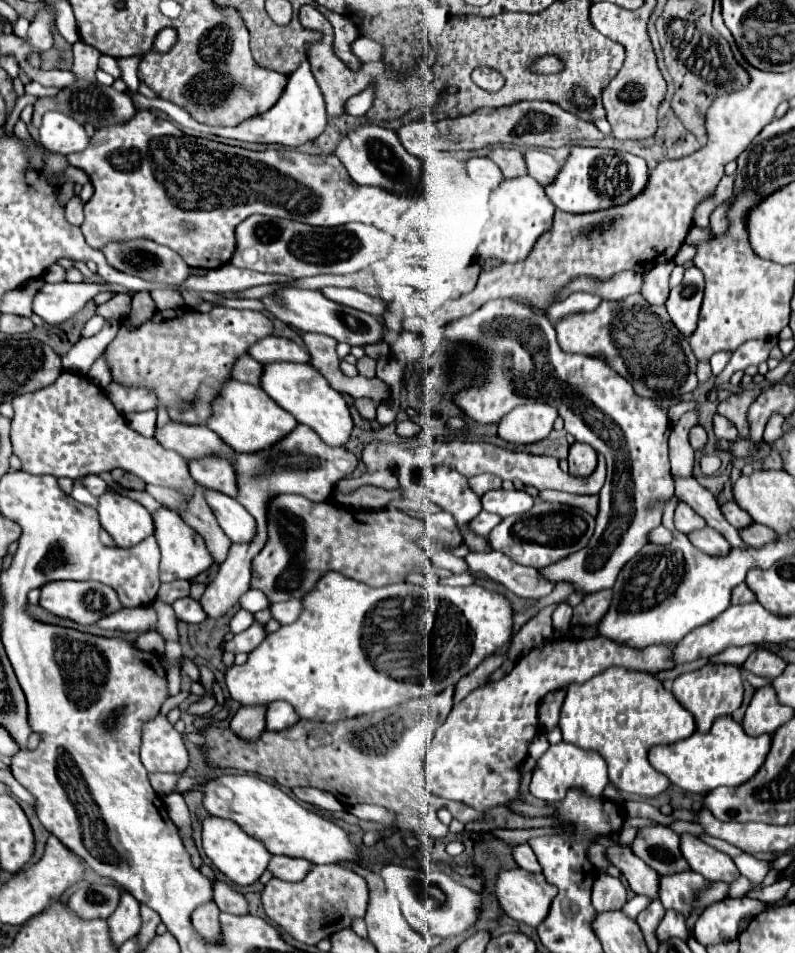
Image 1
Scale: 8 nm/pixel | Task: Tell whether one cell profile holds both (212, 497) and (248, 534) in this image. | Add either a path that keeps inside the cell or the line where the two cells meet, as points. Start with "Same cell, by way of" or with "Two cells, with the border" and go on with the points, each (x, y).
Same cell, by way of (229, 516)

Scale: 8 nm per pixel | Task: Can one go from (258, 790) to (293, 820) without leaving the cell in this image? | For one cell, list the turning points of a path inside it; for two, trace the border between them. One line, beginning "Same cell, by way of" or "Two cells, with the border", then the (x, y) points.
Same cell, by way of (271, 812)

